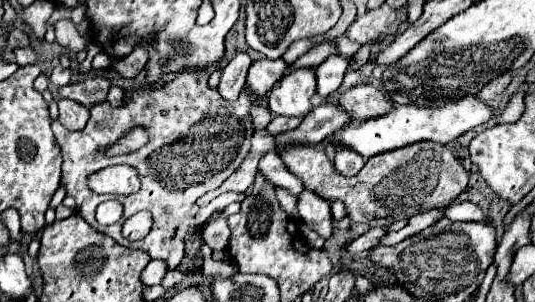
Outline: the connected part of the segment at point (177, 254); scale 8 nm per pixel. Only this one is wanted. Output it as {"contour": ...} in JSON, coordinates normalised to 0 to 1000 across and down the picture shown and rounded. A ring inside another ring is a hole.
{"contour":[[[340,228],[340,242],[325,242],[325,262],[303,288],[247,288],[232,301],[228,348],[209,354],[202,334],[191,334],[168,361],[168,394],[157,427],[127,434],[112,414],[108,394],[97,401],[101,454],[116,493],[120,546],[116,546],[116,613],[123,646],[135,639],[146,679],[146,705],[179,758],[221,805],[247,805],[228,785],[224,758],[232,725],[247,705],[277,692],[288,719],[284,765],[273,791],[254,798],[265,831],[273,831],[284,858],[303,858],[314,871],[314,891],[329,891],[344,844],[344,778],[355,752],[370,752],[389,719],[366,719],[370,685],[366,659],[396,626],[404,626],[419,593],[430,586],[445,560],[445,546],[467,507],[467,467],[475,447],[467,341],[482,321],[475,301],[452,295],[441,334],[422,334],[407,315],[404,288],[389,281],[385,228]],[[247,414],[269,414],[280,434],[280,467],[243,513],[198,520],[187,493],[213,474],[228,434]],[[239,540],[254,553],[265,619],[258,639],[224,652],[232,705],[213,745],[187,745],[176,732],[176,699],[183,672],[217,652],[176,652],[176,632],[164,626],[161,586],[179,560]]]}

